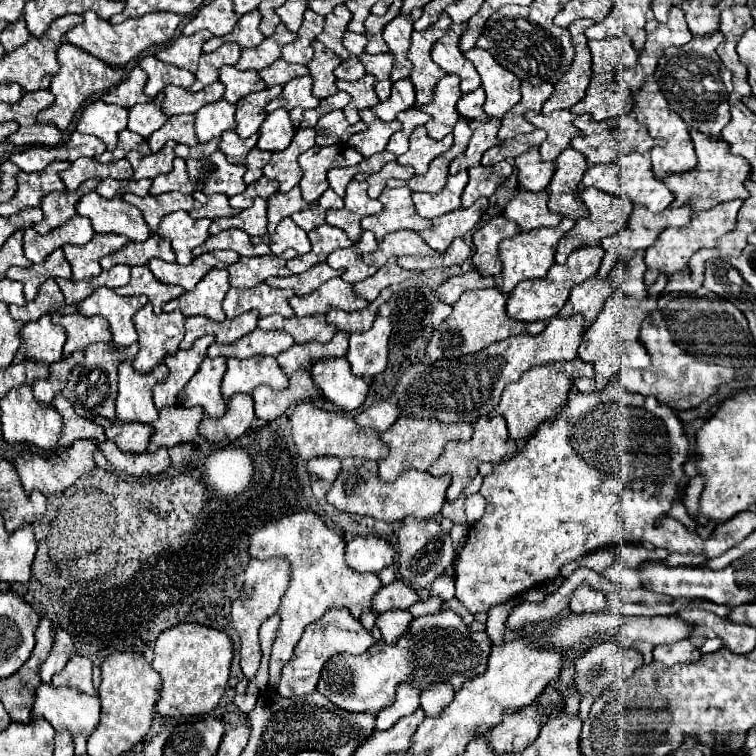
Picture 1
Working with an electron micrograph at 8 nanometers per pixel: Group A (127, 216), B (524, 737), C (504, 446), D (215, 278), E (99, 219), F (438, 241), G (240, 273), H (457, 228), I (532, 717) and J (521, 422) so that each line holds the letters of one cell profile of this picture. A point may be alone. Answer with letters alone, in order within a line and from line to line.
A E
B I
C
D
F H
G
J

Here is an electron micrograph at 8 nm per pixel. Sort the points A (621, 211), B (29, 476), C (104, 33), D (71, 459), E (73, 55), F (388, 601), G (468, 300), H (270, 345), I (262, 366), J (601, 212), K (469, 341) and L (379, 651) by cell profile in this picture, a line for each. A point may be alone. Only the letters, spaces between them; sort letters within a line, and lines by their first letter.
A J
B D
C
E
F
G K
H
I
L

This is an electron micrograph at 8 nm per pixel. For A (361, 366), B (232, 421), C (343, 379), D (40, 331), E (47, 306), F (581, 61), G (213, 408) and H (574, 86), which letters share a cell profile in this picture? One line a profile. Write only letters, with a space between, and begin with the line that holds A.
A
B
C
D
E
F H
G

